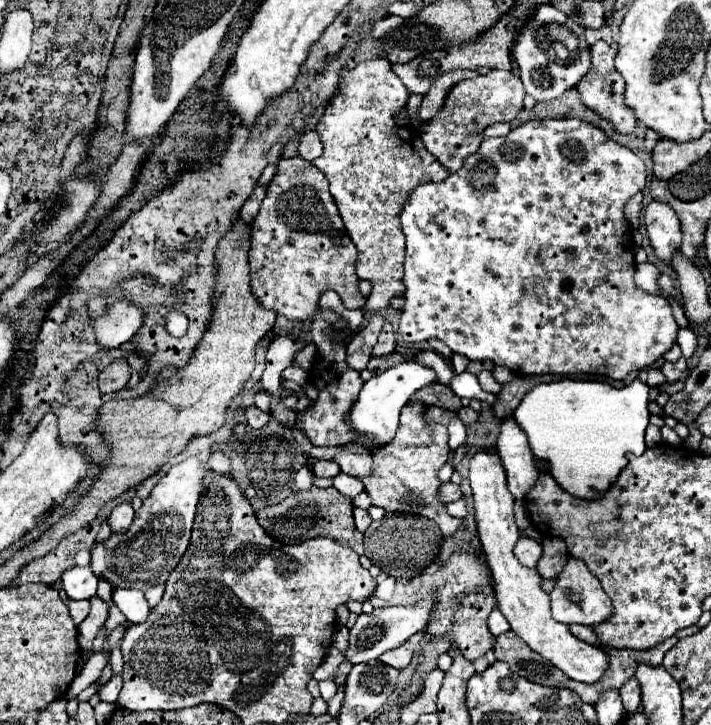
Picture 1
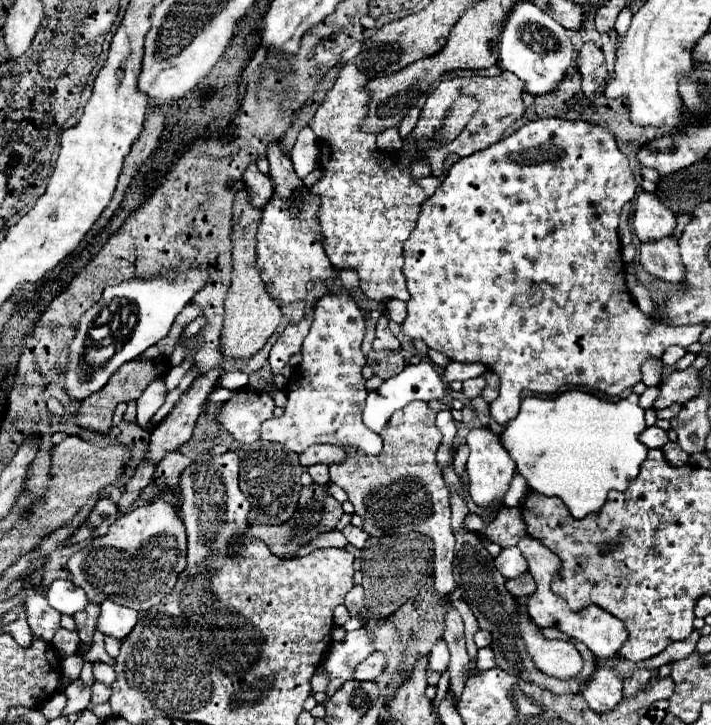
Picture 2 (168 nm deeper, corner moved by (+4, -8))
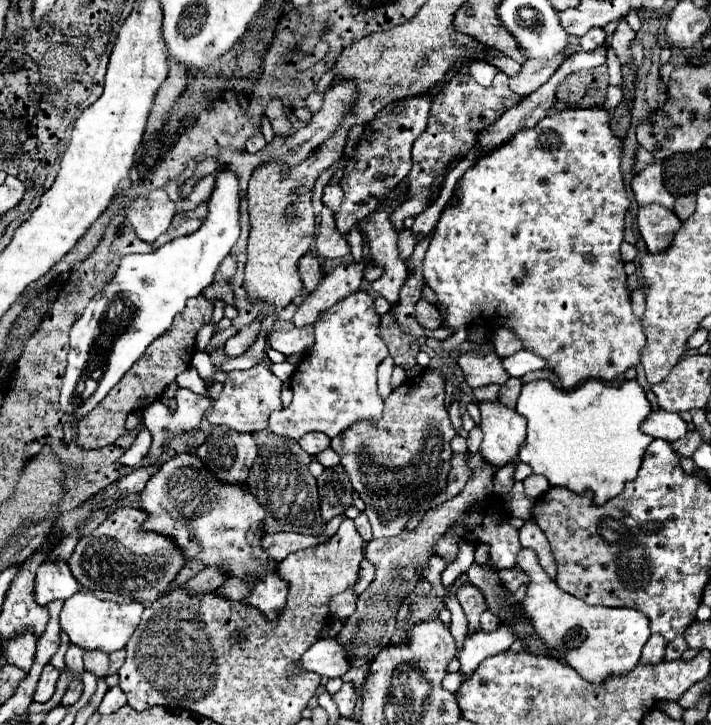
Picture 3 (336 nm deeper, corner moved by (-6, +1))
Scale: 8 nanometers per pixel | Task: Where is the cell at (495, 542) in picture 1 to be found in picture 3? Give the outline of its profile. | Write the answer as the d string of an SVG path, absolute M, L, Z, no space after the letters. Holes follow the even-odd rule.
M500 400L478 402L482 414L482 456L496 468L516 460L526 440L526 422L522 414L504 406Z

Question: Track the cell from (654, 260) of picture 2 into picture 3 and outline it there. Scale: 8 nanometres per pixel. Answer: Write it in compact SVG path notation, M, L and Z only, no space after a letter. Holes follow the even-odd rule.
M660 204L638 206L636 224L638 224L640 236L644 238L644 242L648 246L648 252L652 252L652 254L666 250L670 246L676 230L680 228L678 216Z

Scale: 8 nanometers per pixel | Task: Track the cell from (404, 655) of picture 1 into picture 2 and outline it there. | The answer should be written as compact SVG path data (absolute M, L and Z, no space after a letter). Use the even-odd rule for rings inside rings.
M374 653L360 667L356 667L356 679L358 681L374 681L382 671L386 669L386 655L384 653Z

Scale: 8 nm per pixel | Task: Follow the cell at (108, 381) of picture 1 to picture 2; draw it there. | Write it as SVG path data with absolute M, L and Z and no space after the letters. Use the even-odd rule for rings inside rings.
M144 359L144 361L130 361L124 363L118 369L118 375L110 377L110 383L106 387L102 387L102 391L96 391L94 395L90 395L90 399L84 399L80 409L78 409L78 425L86 427L86 429L94 429L100 433L108 433L110 425L112 425L112 415L114 409L120 401L132 401L138 399L142 395L142 391L156 379L162 379L166 373L166 361L164 359Z

